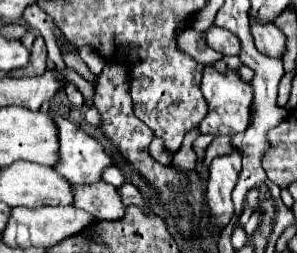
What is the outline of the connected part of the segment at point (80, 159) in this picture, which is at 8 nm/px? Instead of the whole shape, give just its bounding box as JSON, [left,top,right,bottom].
[48,111,112,185]

